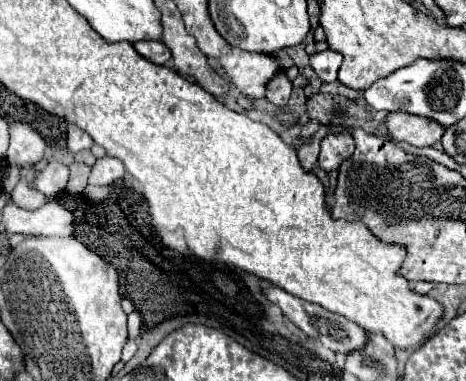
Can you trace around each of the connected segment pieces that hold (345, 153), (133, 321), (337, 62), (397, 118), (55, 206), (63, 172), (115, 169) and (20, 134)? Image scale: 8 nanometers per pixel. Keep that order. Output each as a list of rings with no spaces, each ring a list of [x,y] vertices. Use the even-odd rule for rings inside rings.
[[[335,134],[335,136],[327,136],[321,142],[321,154],[319,154],[319,168],[323,168],[325,172],[333,172],[339,170],[341,162],[347,160],[355,150],[353,138],[347,134]]]
[[[131,312],[127,326],[129,326],[129,338],[137,338],[141,334],[141,328],[143,328],[141,314],[139,312]]]
[[[329,48],[311,56],[311,68],[319,74],[323,82],[337,82],[339,80],[337,72],[341,64],[343,64],[343,56]]]
[[[393,112],[385,120],[391,136],[395,140],[409,142],[413,146],[433,146],[441,140],[445,128],[441,124],[435,124],[435,120],[427,120],[423,116],[413,116],[407,112]]]
[[[7,200],[3,208],[3,228],[9,234],[23,236],[71,236],[73,214],[59,202],[45,202],[39,210],[19,208]]]
[[[53,160],[41,170],[41,174],[35,180],[35,186],[45,196],[55,196],[55,194],[65,190],[67,178],[69,178],[69,168],[65,164],[61,164],[61,162]]]
[[[105,156],[101,160],[95,162],[91,176],[89,176],[89,184],[93,186],[109,186],[113,182],[117,182],[119,178],[123,178],[125,170],[123,170],[123,162],[115,160],[111,156]]]
[[[11,122],[9,134],[11,134],[11,144],[7,150],[9,164],[31,164],[43,158],[45,140],[31,124]]]

